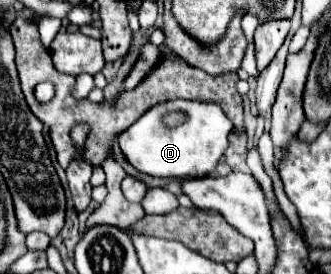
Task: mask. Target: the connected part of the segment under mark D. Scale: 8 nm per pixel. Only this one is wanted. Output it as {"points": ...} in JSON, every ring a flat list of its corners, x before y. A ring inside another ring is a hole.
{"points":[[163,101,153,105,145,115,141,115,127,131,119,135,121,151,125,153,127,161,139,169,141,173,153,177,199,177,209,175,217,161,223,157,229,141,229,133,233,131,231,121,223,113,221,107,215,103,201,103,201,101],[169,111,183,111,187,113,187,121,175,129,167,129,161,117]]}

